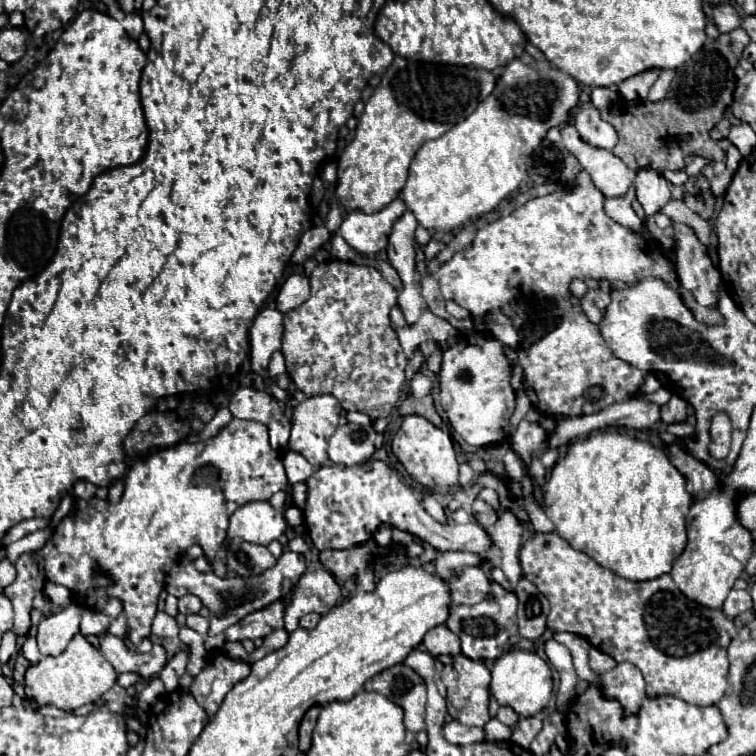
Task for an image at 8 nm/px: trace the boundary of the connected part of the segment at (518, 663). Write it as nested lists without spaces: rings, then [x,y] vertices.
[[[509,651],[501,659],[495,661],[491,669],[493,681],[491,681],[491,695],[501,707],[511,707],[521,717],[537,715],[545,709],[547,699],[553,693],[553,677],[551,667],[547,661],[543,661],[539,655],[529,651]]]

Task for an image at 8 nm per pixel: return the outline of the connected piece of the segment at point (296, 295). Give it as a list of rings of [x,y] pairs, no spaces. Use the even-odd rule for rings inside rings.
[[[292,273],[283,283],[279,295],[277,295],[277,307],[281,311],[291,311],[293,307],[299,307],[309,297],[309,278],[303,273]]]

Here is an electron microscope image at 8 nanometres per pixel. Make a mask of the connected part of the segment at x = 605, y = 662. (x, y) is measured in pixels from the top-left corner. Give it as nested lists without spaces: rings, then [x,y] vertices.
[[[591,649],[591,653],[589,653],[589,665],[591,665],[591,669],[593,669],[595,673],[607,673],[607,671],[611,671],[617,663],[615,663],[615,659],[613,659],[609,653],[603,653],[603,651],[599,651],[599,649]]]

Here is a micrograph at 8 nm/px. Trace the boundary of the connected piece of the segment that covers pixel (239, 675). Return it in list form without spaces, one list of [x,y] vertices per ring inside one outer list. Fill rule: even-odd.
[[[231,657],[213,661],[201,669],[201,673],[193,679],[189,691],[197,699],[197,703],[205,709],[209,717],[213,717],[227,695],[227,691],[241,679],[245,679],[251,671],[251,665],[245,661],[235,661]]]

